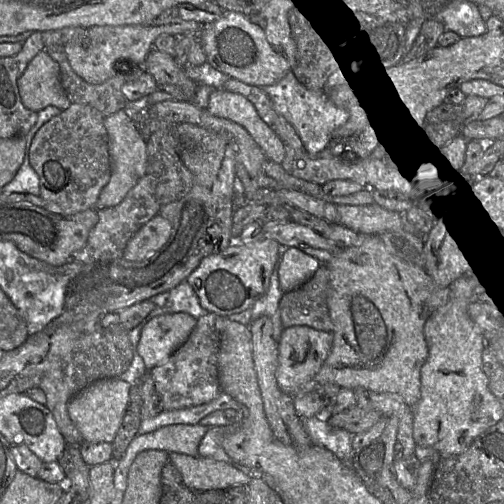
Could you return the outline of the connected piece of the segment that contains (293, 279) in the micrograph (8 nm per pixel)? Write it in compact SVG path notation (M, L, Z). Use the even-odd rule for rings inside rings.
M298 247L287 248L279 261L279 281L284 293L308 281L322 263Z

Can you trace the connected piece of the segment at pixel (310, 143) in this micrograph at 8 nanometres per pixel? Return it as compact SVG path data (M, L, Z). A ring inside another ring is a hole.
M293 71L277 83L261 88L269 95L274 109L294 126L310 155L326 149L334 141L333 132L351 117L349 106L334 104L324 91L308 89L298 81Z

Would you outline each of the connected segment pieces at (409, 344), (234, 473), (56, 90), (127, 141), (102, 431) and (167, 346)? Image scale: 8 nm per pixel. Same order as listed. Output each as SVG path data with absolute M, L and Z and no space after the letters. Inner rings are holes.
M368 235L359 245L343 248L334 256L327 266L330 272L330 282L328 287L328 308L333 327L333 343L328 357L322 367L314 377L313 384L335 384L340 388L355 390L363 388L377 393L394 393L402 397L404 403L413 409L421 397L421 369L428 357L428 344L425 338L424 326L430 315L439 307L444 305L450 295L450 287L441 287L434 281L431 272L426 265L418 265L408 261L397 254L393 246L388 246L379 235Z
M173 452L169 453L169 461L178 469L185 485L198 491L247 485L252 478L235 465L212 458Z
M41 50L29 62L18 80L18 89L23 105L35 112L47 106L56 106L63 111L71 105L61 84L59 64L45 50Z
M119 110L104 118L108 134L108 152L111 163L111 177L101 190L96 202L96 210L114 207L120 204L127 193L147 173L147 145L137 125L125 110Z
M119 378L101 379L93 382L68 403L68 413L79 430L83 441L112 443L128 409L131 385Z
M185 312L166 313L148 320L135 348L146 370L164 364L186 342L196 323L197 319Z

